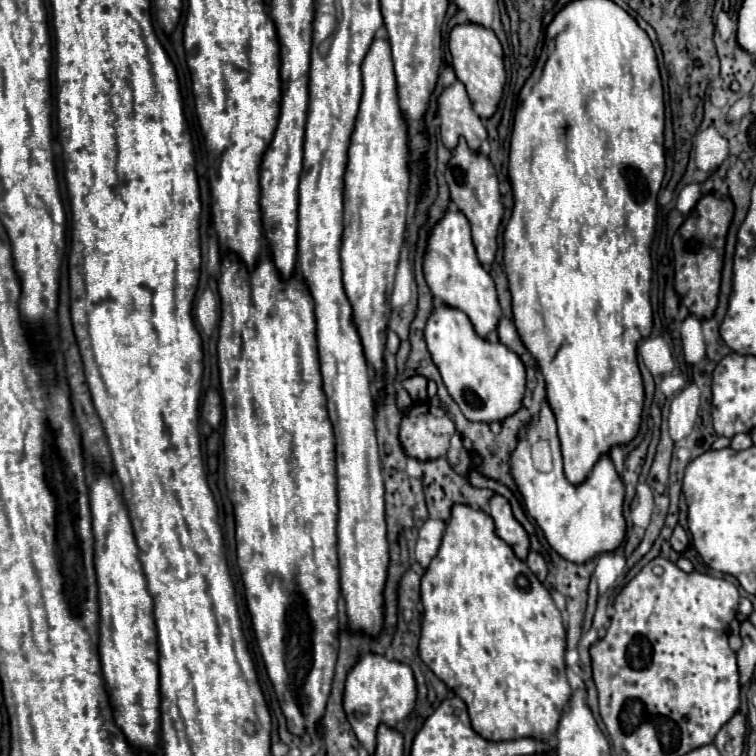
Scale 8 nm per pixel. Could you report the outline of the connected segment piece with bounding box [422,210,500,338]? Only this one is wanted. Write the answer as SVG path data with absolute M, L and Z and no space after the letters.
M446 210L444 216L430 230L422 268L432 294L438 296L444 304L466 312L478 336L488 338L488 334L498 326L500 304L498 304L492 276L478 262L478 256L470 238L470 222L460 210Z

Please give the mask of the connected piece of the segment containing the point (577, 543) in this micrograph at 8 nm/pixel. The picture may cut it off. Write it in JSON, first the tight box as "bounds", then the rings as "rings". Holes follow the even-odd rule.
{"bounds":[510,400,626,564],"rings":[[[542,400],[540,414],[536,422],[530,422],[526,426],[524,436],[518,436],[518,444],[510,454],[510,472],[516,482],[518,492],[522,494],[524,506],[528,514],[536,520],[536,524],[542,528],[548,544],[564,558],[574,560],[576,564],[584,564],[586,560],[592,560],[600,552],[612,552],[616,550],[626,534],[626,520],[624,520],[624,480],[614,468],[614,462],[608,454],[600,456],[600,460],[594,464],[592,472],[582,484],[568,482],[564,468],[562,468],[562,454],[560,454],[560,442],[556,436],[556,422],[554,414],[550,410],[548,400]],[[536,438],[548,438],[554,458],[554,468],[550,472],[538,472],[534,468],[534,462],[530,458],[530,446]]]}

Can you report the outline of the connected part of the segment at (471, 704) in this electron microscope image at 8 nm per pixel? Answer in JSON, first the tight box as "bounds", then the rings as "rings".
{"bounds":[420,504,572,742],"rings":[[[462,504],[454,508],[454,516],[450,516],[450,524],[446,524],[442,546],[422,578],[422,606],[424,606],[424,616],[422,616],[422,636],[420,636],[420,658],[448,688],[456,692],[458,698],[466,702],[474,732],[478,732],[482,738],[492,742],[510,742],[520,738],[534,738],[540,742],[548,742],[558,728],[558,720],[562,716],[564,706],[572,698],[572,688],[566,680],[566,664],[564,664],[566,630],[562,624],[562,614],[556,608],[546,586],[530,572],[530,568],[522,560],[516,558],[512,548],[494,534],[494,522],[490,520],[488,514],[474,508],[462,508]]]}

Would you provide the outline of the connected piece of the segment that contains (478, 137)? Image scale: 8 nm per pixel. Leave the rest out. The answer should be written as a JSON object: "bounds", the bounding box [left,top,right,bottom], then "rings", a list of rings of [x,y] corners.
{"bounds":[438,80,488,152],"rings":[[[460,80],[444,88],[438,96],[438,116],[440,116],[440,136],[448,150],[454,150],[458,136],[464,136],[474,152],[480,150],[482,140],[488,136],[482,118],[472,110],[466,88]]]}

